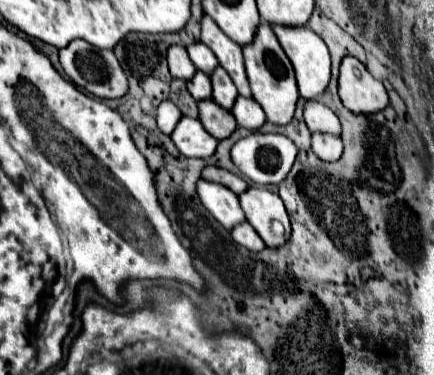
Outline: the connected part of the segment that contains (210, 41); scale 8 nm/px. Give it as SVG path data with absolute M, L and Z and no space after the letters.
M208 16L202 18L200 42L204 42L214 52L214 56L218 58L218 64L228 72L234 86L238 88L238 94L244 98L250 98L250 86L244 70L242 48L232 40L228 40L228 36L224 36L224 32L220 32L220 28L216 28L216 24L208 20Z

